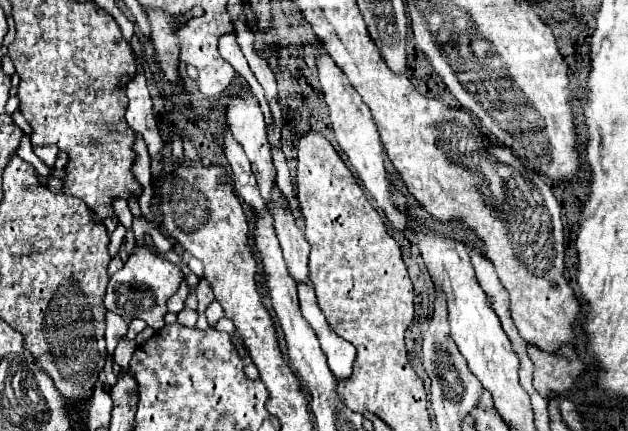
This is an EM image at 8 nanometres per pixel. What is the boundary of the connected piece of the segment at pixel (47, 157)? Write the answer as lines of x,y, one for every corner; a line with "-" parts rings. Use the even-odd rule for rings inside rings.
49,145
45,147
35,146
33,150
47,166
54,165
59,153
59,148
56,145

